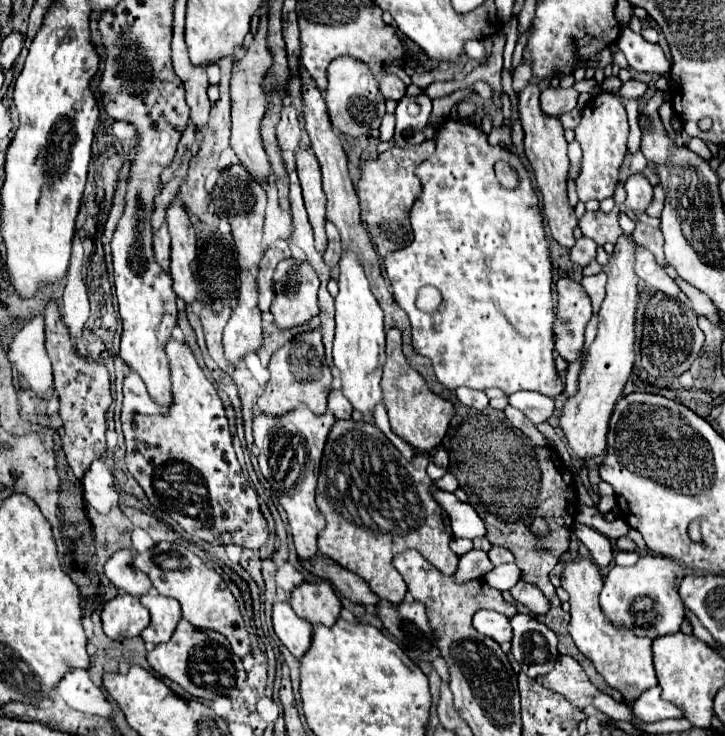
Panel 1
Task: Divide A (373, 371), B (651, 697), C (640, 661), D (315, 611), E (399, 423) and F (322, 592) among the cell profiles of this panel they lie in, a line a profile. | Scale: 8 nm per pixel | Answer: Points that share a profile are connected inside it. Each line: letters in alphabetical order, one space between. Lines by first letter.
A
B
C
D F
E

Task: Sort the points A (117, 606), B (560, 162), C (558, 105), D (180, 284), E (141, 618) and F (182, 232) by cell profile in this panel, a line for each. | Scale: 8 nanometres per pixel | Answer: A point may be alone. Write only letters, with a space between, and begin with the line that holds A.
A E
B
C
D F

